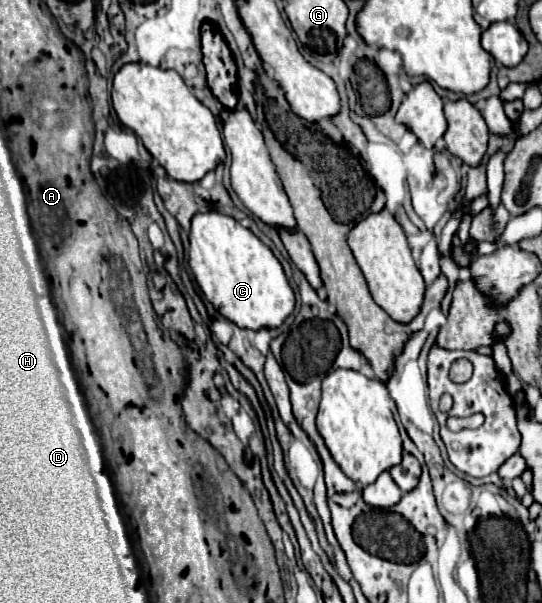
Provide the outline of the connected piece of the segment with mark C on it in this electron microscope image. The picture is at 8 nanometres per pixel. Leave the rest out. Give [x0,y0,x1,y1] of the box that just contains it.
[190,211,294,329]

